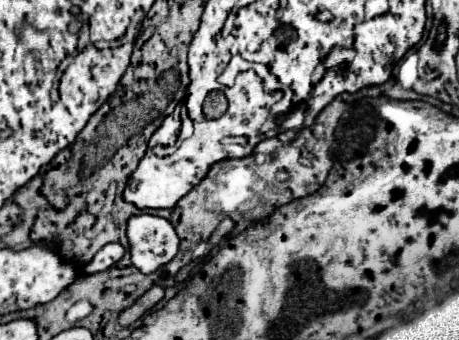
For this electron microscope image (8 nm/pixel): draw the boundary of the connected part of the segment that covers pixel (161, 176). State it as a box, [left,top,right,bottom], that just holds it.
[124,72,276,208]

